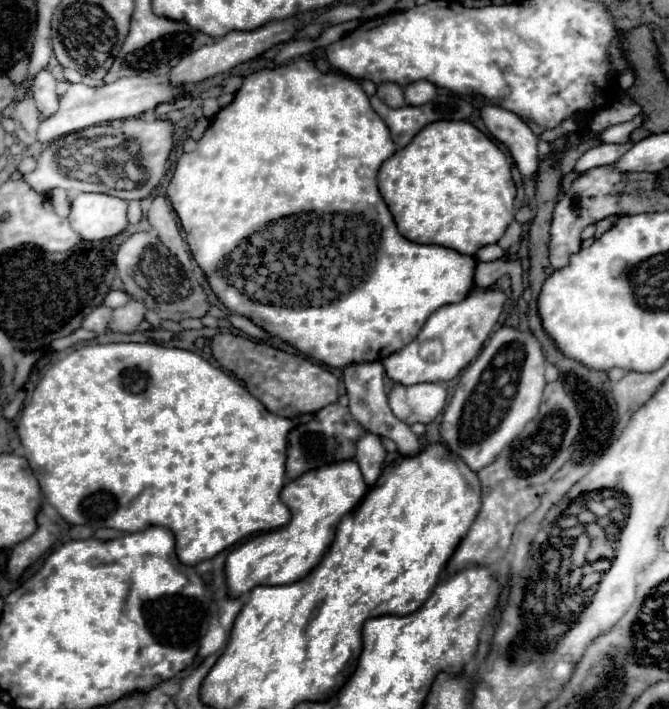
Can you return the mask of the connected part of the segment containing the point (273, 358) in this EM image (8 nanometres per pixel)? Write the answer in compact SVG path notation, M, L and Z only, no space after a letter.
M216 334L212 338L212 354L222 368L234 372L246 384L248 392L276 416L298 420L300 416L318 412L320 408L338 400L336 376L324 366L298 354L288 354L268 344L256 344L234 334Z

